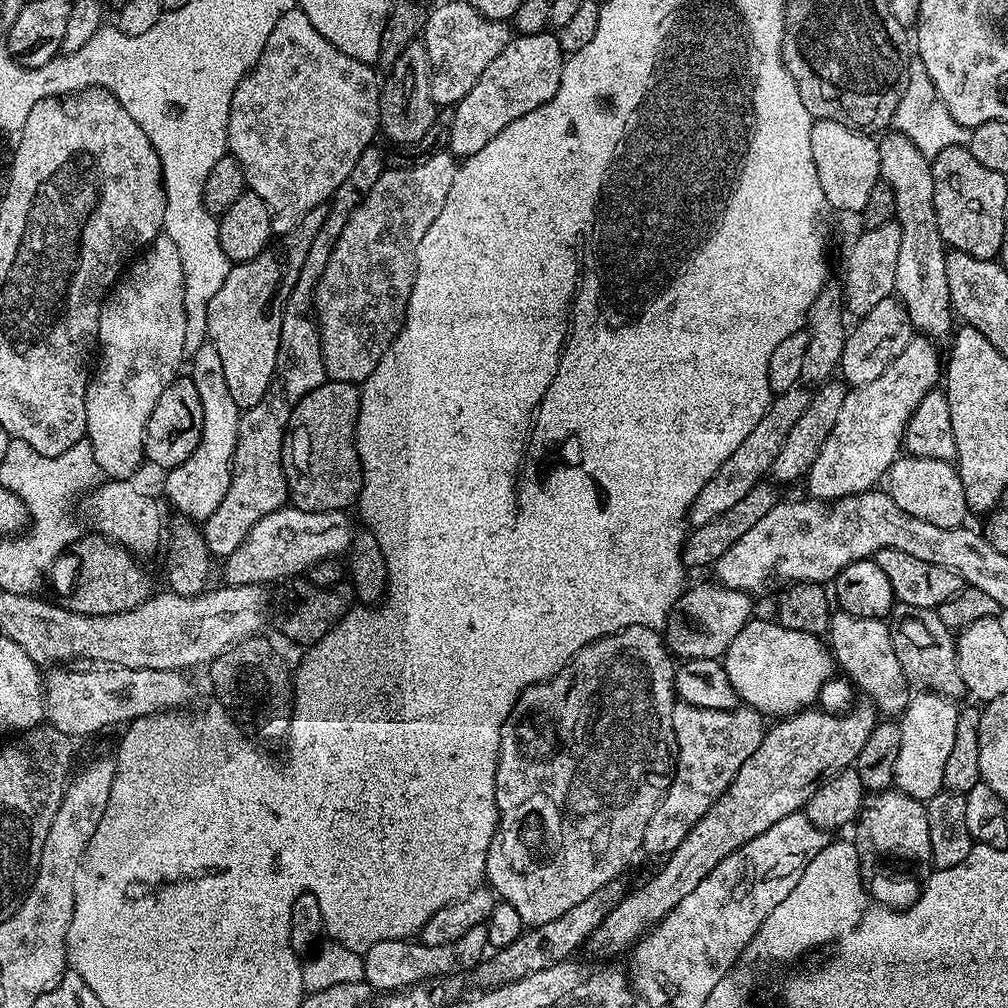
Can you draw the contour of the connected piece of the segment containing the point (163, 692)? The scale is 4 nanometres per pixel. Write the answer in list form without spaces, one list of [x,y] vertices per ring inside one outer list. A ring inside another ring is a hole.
[[[84,666],[81,672],[56,672],[46,680],[44,711],[47,723],[53,724],[62,734],[73,738],[100,732],[111,724],[127,725],[143,716],[155,716],[157,712],[183,709],[183,704],[192,696],[192,688],[183,671],[167,672],[149,668],[114,668],[111,666]]]

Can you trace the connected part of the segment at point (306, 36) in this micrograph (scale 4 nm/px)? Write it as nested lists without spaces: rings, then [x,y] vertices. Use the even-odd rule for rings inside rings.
[[[297,6],[278,18],[258,62],[238,82],[230,102],[228,152],[242,166],[245,185],[266,202],[276,236],[286,235],[310,210],[327,205],[347,185],[362,150],[378,136],[382,84],[372,71],[373,65],[358,62],[326,42]]]

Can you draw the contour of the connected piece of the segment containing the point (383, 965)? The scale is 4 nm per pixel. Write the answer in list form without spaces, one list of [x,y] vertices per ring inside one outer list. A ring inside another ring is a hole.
[[[483,924],[474,926],[474,930],[462,934],[462,938],[457,938],[455,942],[446,942],[446,946],[426,946],[412,938],[374,942],[374,946],[363,953],[363,980],[380,994],[403,992],[414,984],[435,981],[432,980],[435,976],[452,976],[455,972],[471,973],[485,959],[489,948],[487,930]]]

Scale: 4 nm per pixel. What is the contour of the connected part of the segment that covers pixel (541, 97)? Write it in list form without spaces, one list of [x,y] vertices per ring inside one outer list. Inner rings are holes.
[[[545,30],[529,36],[513,35],[502,54],[498,54],[498,58],[482,70],[482,78],[474,82],[474,90],[470,90],[470,94],[466,94],[466,98],[452,108],[447,151],[457,158],[478,154],[478,150],[482,150],[494,134],[506,130],[510,122],[550,102],[558,90],[565,59],[566,54],[560,48],[560,37],[555,31]]]

